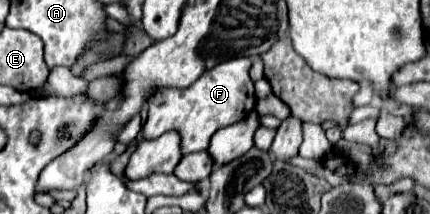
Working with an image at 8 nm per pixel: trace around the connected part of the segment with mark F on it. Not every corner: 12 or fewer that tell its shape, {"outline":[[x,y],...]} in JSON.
{"outline":[[248,57],[156,91],[142,137],[176,131],[182,155],[256,105]]}

